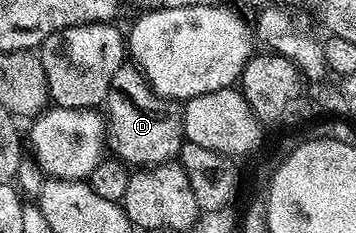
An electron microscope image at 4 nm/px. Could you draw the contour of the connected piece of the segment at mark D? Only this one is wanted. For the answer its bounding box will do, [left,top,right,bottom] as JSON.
[104,63,182,167]

